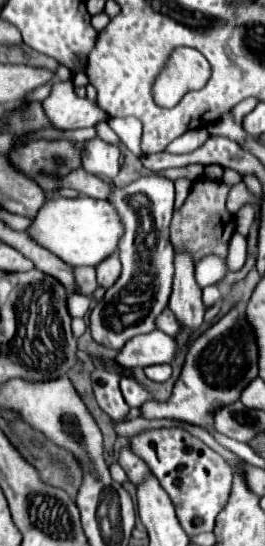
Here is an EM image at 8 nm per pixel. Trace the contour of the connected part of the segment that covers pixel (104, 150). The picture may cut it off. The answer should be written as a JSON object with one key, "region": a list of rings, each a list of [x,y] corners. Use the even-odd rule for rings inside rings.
{"region":[[[99,138],[89,140],[83,150],[83,170],[89,174],[101,174],[115,180],[115,176],[121,170],[119,156],[121,156],[119,146],[107,144]]]}

